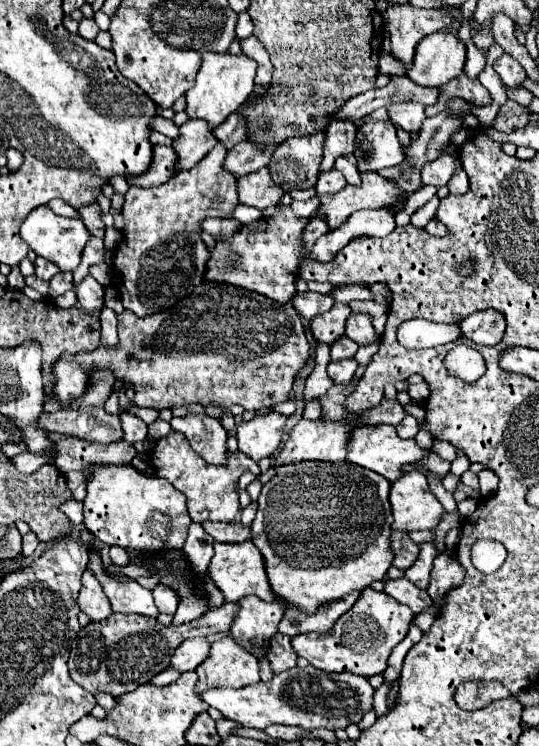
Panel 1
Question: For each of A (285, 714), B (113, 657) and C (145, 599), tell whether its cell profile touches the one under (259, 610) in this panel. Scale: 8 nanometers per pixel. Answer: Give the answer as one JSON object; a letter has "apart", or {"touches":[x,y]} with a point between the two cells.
{"A":"apart","B":{"touches":[234,616]},"C":"apart"}

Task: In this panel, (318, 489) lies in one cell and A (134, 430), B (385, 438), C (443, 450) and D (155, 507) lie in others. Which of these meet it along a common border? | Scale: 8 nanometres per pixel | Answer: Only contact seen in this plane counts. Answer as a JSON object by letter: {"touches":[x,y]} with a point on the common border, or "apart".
{"A":"apart","B":{"touches":[368,469]},"C":"apart","D":"apart"}

